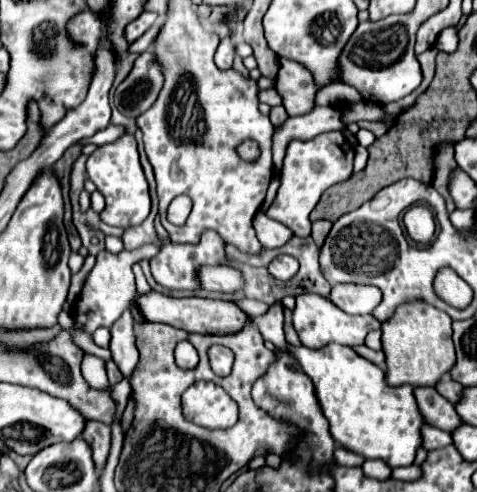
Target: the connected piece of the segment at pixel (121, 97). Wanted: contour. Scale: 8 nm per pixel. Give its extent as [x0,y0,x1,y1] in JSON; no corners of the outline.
[115,50,163,118]

